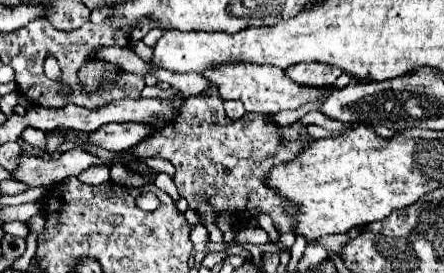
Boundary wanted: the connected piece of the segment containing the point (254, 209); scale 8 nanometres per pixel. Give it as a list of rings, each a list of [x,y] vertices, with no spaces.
[[[213,83],[205,93],[189,97],[173,125],[167,125],[153,133],[149,141],[141,141],[141,145],[131,149],[137,165],[147,157],[167,159],[175,165],[175,185],[179,195],[185,197],[189,207],[203,219],[213,243],[223,241],[223,231],[217,227],[217,219],[227,213],[241,213],[239,216],[245,218],[245,223],[250,217],[255,219],[259,213],[265,213],[273,219],[279,233],[293,233],[289,205],[285,205],[285,199],[277,189],[265,185],[265,177],[269,177],[269,169],[293,161],[293,157],[311,143],[307,125],[301,125],[297,141],[289,141],[281,137],[283,127],[277,121],[253,113],[245,113],[245,117],[235,121],[227,117],[223,103],[225,101],[217,97],[217,85]]]

